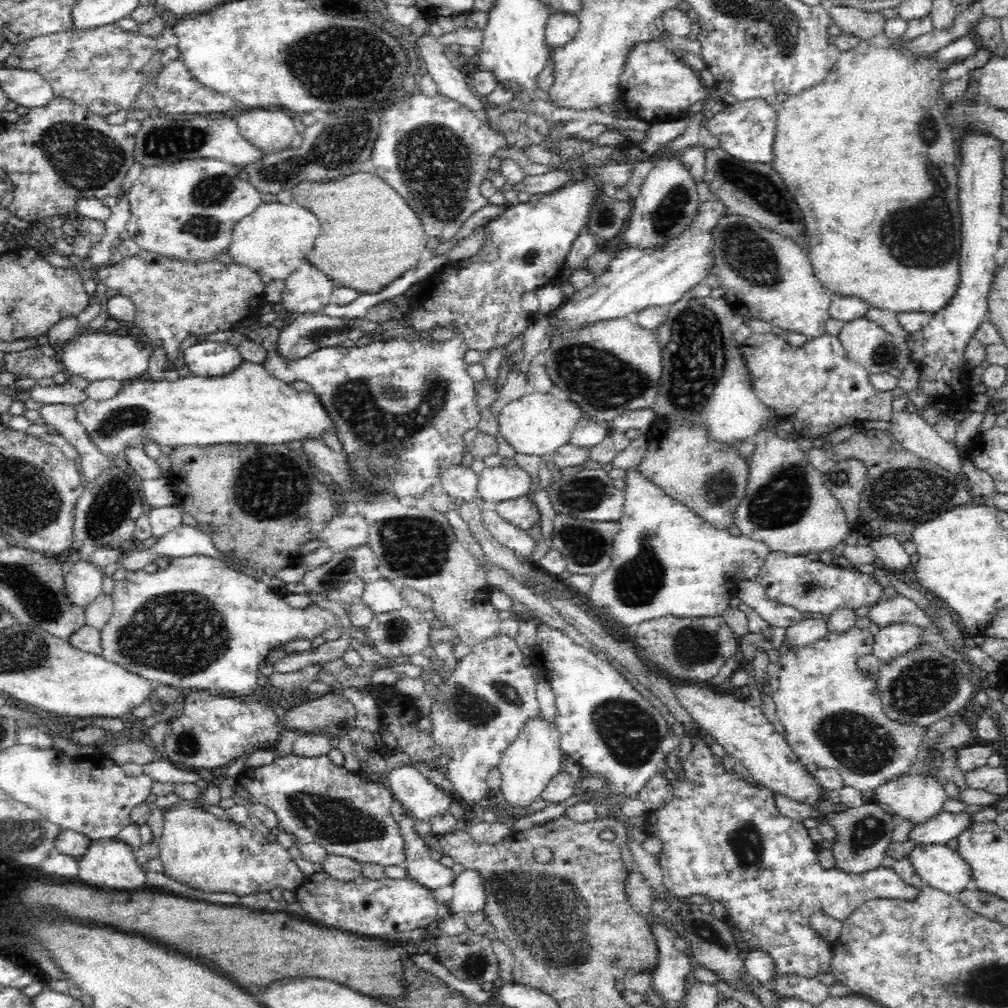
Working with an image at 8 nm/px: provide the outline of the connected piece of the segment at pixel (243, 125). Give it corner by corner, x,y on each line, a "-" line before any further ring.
254,108
240,114
240,133
250,143
258,145
266,154
285,151
290,148
297,133
294,122
296,116
282,108

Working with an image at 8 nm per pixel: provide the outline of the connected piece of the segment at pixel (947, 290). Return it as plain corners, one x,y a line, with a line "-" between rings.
864,40
856,48
842,52
824,81
804,92
788,96
777,109
777,129
774,140
772,167
783,178
788,191
800,204
806,218
806,232
818,246
810,246
808,257
816,269
816,277
833,294
860,296
874,307
892,312
935,313
950,304
960,284
961,218
959,213
958,174
954,162
958,160
954,134
948,126
940,100
943,88
944,67
935,54
915,54
908,45
888,44
880,46
874,40

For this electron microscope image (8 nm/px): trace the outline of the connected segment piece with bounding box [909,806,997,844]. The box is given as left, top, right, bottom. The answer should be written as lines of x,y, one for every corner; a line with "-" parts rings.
995,806
982,807
980,812
939,812
926,823
916,824
909,834
909,840
916,844
946,844
966,832
976,822
992,822
997,817

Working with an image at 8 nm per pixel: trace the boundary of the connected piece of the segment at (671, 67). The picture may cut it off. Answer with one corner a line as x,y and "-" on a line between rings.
660,40
643,43
627,59
620,78
621,103
624,110
630,113
630,119
649,124
681,118
687,115
692,104
709,97
710,90
698,75

